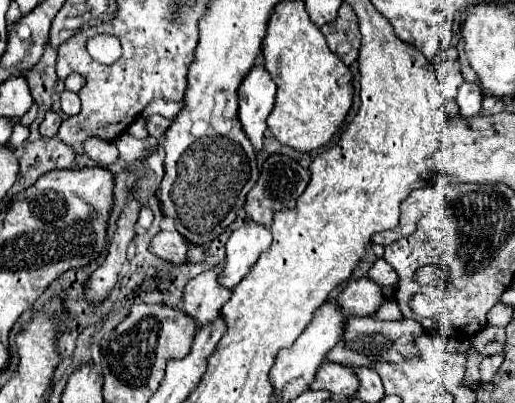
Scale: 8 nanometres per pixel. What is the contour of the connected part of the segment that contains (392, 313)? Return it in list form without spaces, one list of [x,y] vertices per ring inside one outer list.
[[[384,301],[384,305],[378,309],[378,313],[374,313],[374,317],[386,319],[386,321],[404,319],[404,317],[402,317],[402,311],[398,309],[398,303],[396,303],[396,301]]]

